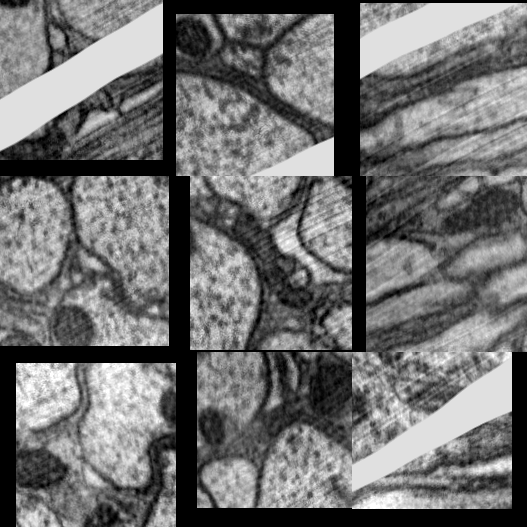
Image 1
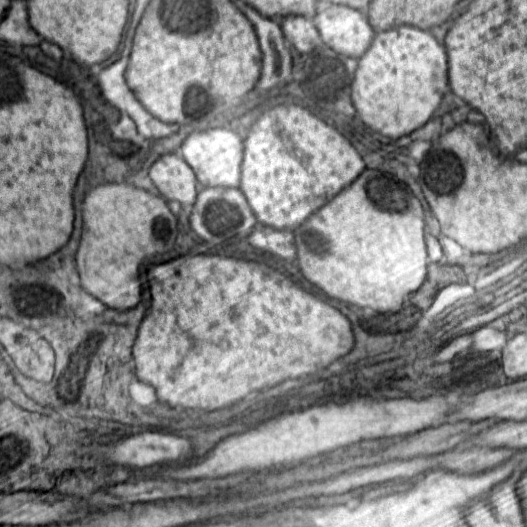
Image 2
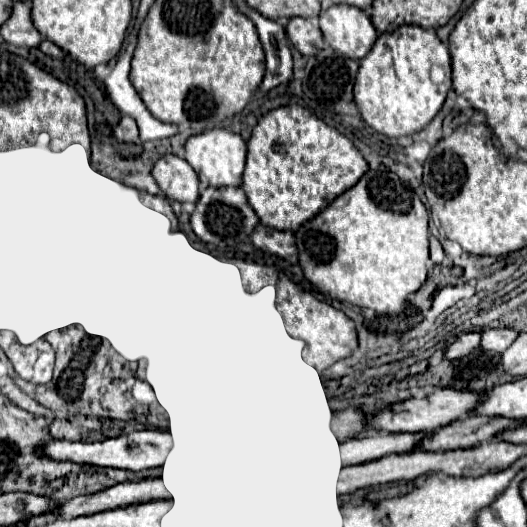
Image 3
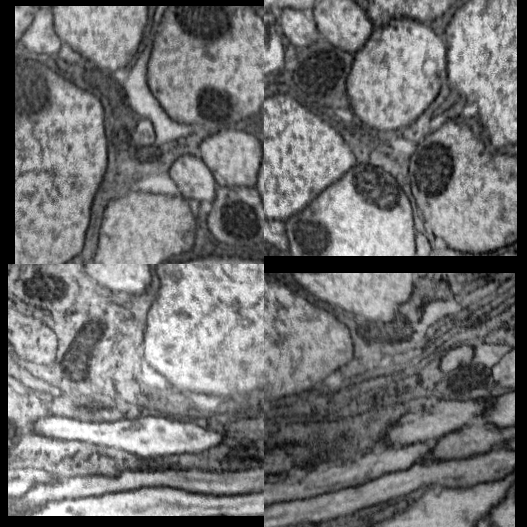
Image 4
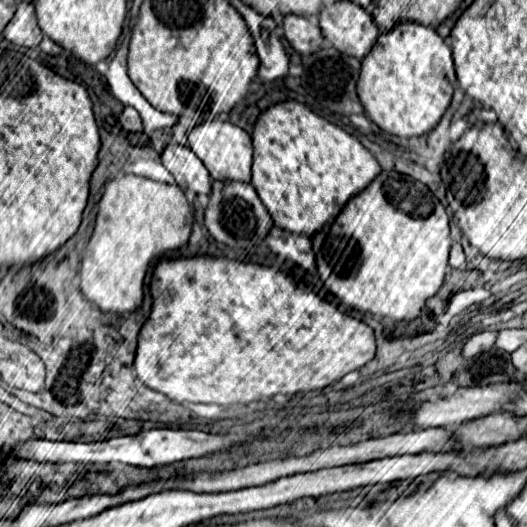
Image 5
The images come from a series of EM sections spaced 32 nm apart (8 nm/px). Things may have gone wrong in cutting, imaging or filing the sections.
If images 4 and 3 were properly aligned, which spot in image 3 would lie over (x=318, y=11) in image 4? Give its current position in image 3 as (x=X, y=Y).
(x=325, y=20)

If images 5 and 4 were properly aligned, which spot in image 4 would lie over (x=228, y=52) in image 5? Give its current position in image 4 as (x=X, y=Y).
(x=255, y=63)

